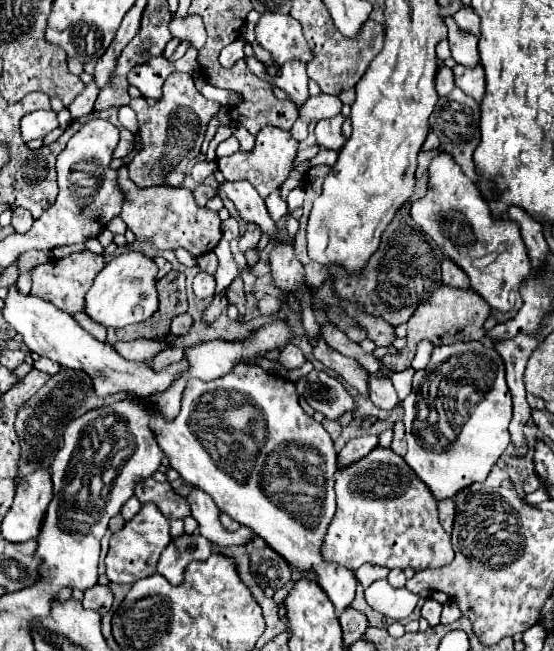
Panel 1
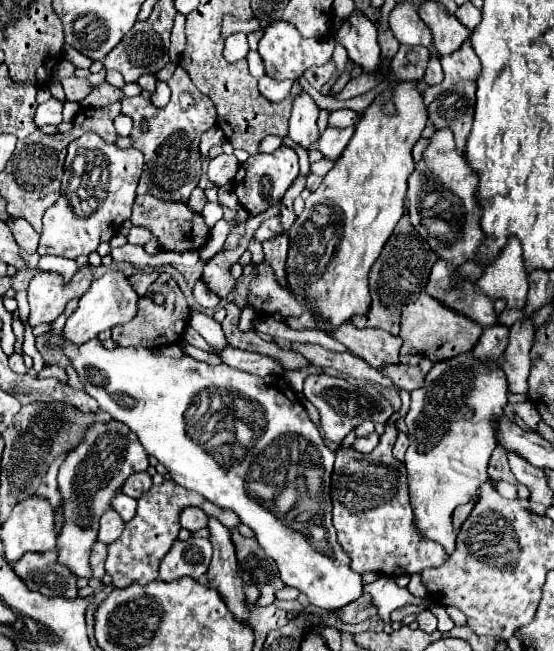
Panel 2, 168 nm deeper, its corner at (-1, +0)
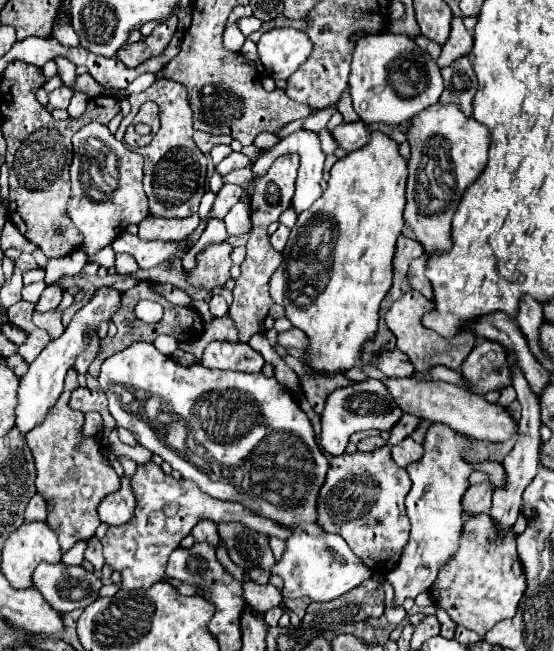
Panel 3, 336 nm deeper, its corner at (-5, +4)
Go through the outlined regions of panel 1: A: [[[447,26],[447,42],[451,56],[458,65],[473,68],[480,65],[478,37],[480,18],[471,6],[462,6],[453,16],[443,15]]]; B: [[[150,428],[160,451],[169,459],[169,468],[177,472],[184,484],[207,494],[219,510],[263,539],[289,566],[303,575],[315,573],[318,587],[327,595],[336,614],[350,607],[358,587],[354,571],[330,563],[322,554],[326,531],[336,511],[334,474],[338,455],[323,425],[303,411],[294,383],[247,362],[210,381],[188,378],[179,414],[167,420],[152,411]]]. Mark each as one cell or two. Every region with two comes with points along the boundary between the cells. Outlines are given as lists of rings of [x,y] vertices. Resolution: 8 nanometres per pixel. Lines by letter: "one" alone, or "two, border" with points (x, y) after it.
A: two, border (452, 16), (461, 28), (471, 32), (477, 38)
B: one

